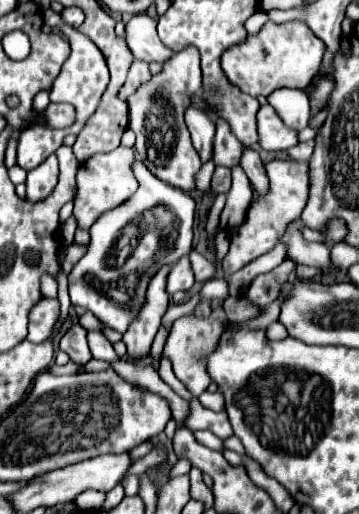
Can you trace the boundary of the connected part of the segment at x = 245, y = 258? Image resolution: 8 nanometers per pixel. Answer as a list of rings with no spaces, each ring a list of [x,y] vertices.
[[[273,160],[267,166],[267,176],[271,180],[269,194],[259,198],[259,202],[253,202],[253,206],[247,212],[245,222],[239,228],[229,228],[229,252],[223,260],[223,270],[229,276],[231,272],[237,272],[251,260],[263,256],[265,252],[273,250],[277,244],[277,238],[283,234],[283,228],[291,220],[299,220],[299,214],[303,212],[303,204],[307,204],[307,164],[305,162],[295,162],[295,160]]]

